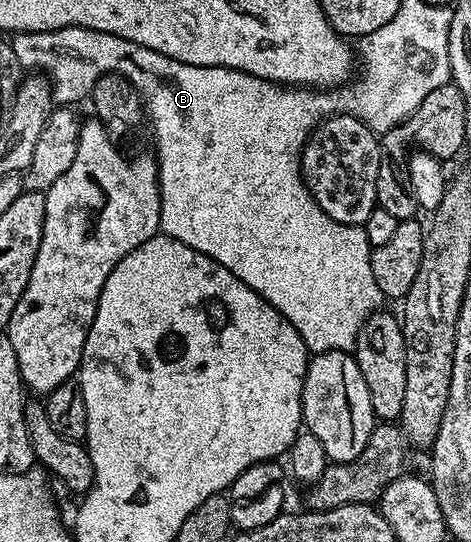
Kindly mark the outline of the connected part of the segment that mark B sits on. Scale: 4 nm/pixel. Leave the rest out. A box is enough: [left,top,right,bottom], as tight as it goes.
[136,23,436,355]

